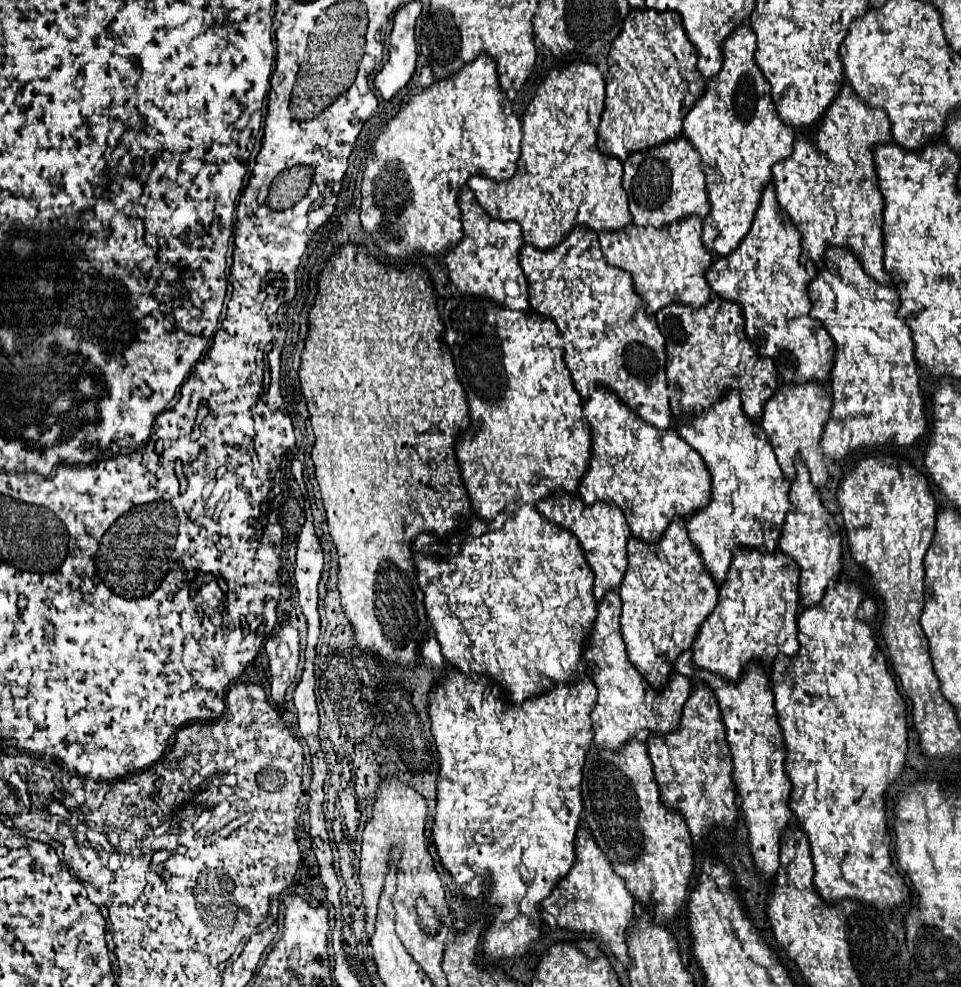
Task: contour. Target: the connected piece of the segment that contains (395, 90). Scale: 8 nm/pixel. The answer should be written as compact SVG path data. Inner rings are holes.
M410 1L402 5L394 17L394 27L390 35L390 57L382 71L374 77L374 87L380 91L384 101L398 95L410 81L416 69L416 41L414 23L420 15L420 1Z

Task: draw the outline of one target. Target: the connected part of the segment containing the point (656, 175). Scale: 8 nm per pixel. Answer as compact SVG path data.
M678 137L664 145L652 147L650 151L632 153L624 161L624 189L630 201L630 213L634 217L634 225L646 227L652 225L656 229L680 221L690 215L706 217L710 211L706 189L704 189L704 173L698 167L700 155L690 145L686 137Z

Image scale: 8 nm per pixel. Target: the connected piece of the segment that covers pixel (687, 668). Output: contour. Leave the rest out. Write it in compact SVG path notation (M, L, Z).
M688 651L688 653L684 653L680 659L676 659L676 665L674 665L674 669L676 669L678 673L688 675L688 677L692 677L692 663L690 663L690 657L692 657L692 651Z

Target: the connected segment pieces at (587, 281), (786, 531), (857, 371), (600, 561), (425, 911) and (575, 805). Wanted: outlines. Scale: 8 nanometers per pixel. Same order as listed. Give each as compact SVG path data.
M576 227L576 229L572 229L572 233L568 233L568 237L566 237L556 249L540 251L540 249L536 249L536 247L532 247L532 245L524 245L524 247L520 249L520 267L524 269L524 275L526 275L526 279L528 279L530 307L532 307L536 313L540 313L540 315L552 319L552 321L556 323L556 327L560 329L560 333L562 333L562 339L564 339L564 361L566 361L566 367L568 367L570 373L572 373L574 385L576 385L576 389L580 391L580 395L582 395L582 397L588 397L592 389L596 389L596 387L602 385L602 387L610 389L612 393L616 393L618 399L620 399L628 409L632 409L642 421L646 421L648 425L652 425L652 427L656 427L656 429L660 429L660 431L670 429L670 427L672 427L672 413L670 413L670 405L668 405L666 369L664 369L664 365L666 365L666 349L664 349L664 343L666 343L666 341L664 341L664 337L662 337L662 333L660 333L660 329L658 329L658 325L656 325L656 319L646 313L644 303L640 303L638 295L634 293L630 275L624 273L624 271L618 269L618 267L608 265L608 263L604 261L604 255L602 255L600 245L598 245L598 235L596 235L592 229L588 229L588 227Z
M796 457L796 481L790 487L790 503L794 509L792 513L786 515L786 523L780 537L780 551L790 559L794 559L796 565L800 567L800 585L798 585L800 607L812 607L824 597L828 583L838 581L840 577L842 539L834 517L820 503L818 491L810 483L808 469L800 457Z
M828 249L824 261L826 267L818 271L816 279L808 285L808 295L812 301L810 315L824 325L836 343L836 361L830 377L832 411L828 425L824 427L822 451L830 459L842 461L856 449L876 445L910 449L920 441L920 437L928 435L928 421L924 397L918 387L918 365L914 361L914 341L910 327L896 317L900 307L898 291L894 287L880 285L870 275L866 275L850 249Z
M552 497L552 501L540 501L540 505L536 505L536 509L544 521L550 521L562 529L568 529L570 533L574 533L578 537L580 547L586 555L586 561L592 567L594 577L596 577L594 597L598 603L604 599L606 593L616 591L622 585L626 565L628 565L626 543L632 535L622 509L614 507L612 503L598 503L596 507L592 507L592 505L586 507L580 501L580 497Z
M422 899L422 901L418 901L416 911L418 911L418 917L420 917L420 925L422 925L428 933L436 933L436 929L438 929L438 919L436 919L436 913L432 911L432 907L428 907L428 905L424 903L424 899Z
M448 669L444 679L432 689L430 693L430 701L428 701L428 711L430 711L430 721L432 721L432 735L436 739L436 747L440 753L440 771L438 771L438 805L436 805L436 815L434 815L434 829L432 829L432 839L438 851L438 857L442 861L442 867L454 877L456 885L460 887L460 891L464 893L464 899L478 899L484 895L484 903L492 905L498 909L498 913L494 915L494 919L490 921L486 933L484 933L484 941L482 941L482 949L484 955L488 959L520 959L522 955L526 955L534 943L540 941L542 937L542 913L540 913L540 903L552 893L552 889L568 875L568 871L572 869L576 855L576 833L582 825L582 767L584 767L584 759L586 753L590 749L592 737L594 737L594 729L592 729L592 719L590 713L594 709L596 703L596 685L592 683L592 679L584 677L582 681L578 681L576 685L568 685L568 687L556 687L540 697L534 697L532 701L526 701L520 707L512 707L504 701L500 701L500 689L496 689L496 683L492 681L484 681L484 677L464 677L464 673L456 673L456 669Z

